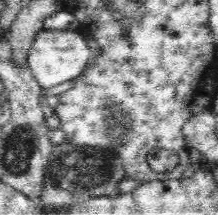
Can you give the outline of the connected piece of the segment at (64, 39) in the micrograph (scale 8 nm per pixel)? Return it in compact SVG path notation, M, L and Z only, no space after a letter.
M42 29L32 40L32 46L28 50L27 67L38 84L45 89L76 79L94 57L93 45L81 34L81 31Z

